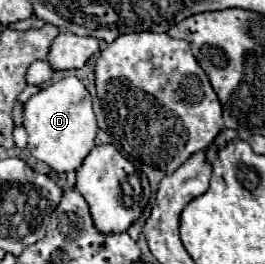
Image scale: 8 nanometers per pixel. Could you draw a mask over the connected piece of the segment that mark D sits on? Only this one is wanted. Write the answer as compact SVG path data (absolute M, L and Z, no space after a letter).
M77 76L61 78L59 82L53 82L31 96L23 104L23 126L29 134L31 154L37 160L49 164L55 172L77 170L93 150L99 130L91 106L91 96Z

